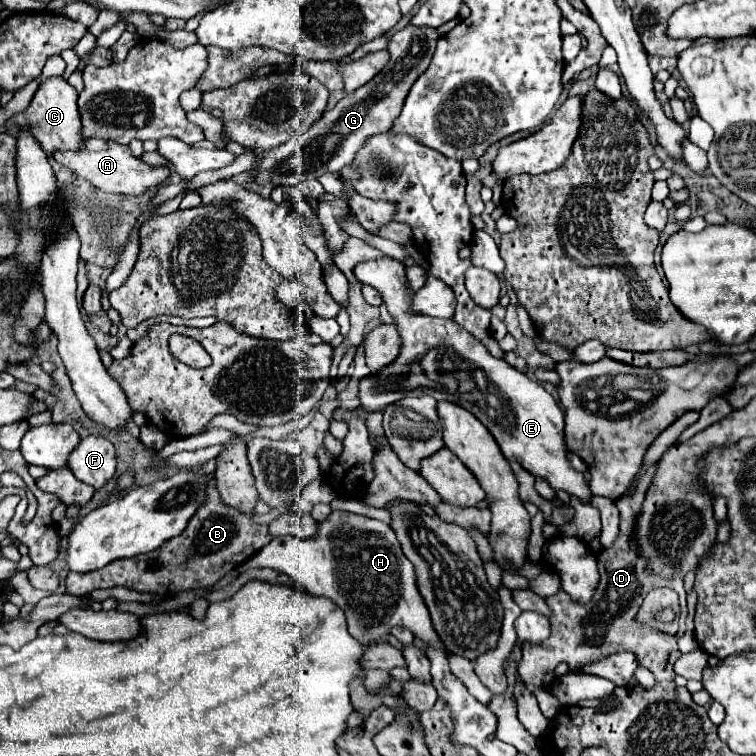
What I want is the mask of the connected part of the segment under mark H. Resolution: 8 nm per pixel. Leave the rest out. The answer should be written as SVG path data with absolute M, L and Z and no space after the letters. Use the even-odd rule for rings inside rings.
M331 512L331 516L319 524L319 536L315 536L311 540L299 540L299 538L291 538L291 536L273 538L267 546L263 546L255 556L251 556L237 570L245 572L249 568L273 568L273 570L285 572L291 578L295 578L297 582L301 582L305 592L309 592L311 596L331 598L345 612L349 634L365 646L385 640L385 636L391 632L393 626L405 626L405 628L413 630L413 634L419 636L421 640L425 640L433 646L441 646L441 640L433 630L429 610L417 590L413 566L401 552L395 532L385 522L371 520L367 516L359 516L359 514L351 514L351 512Z

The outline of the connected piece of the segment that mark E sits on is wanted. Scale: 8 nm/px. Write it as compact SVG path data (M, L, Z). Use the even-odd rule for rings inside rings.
M379 258L379 260L367 260L367 262L359 262L355 268L353 268L353 274L355 274L355 278L361 282L361 284L369 284L369 286L373 286L375 290L379 290L381 292L381 296L383 296L383 302L387 304L387 308L389 308L389 312L395 316L395 324L397 324L397 330L399 334L401 334L401 342L403 342L403 346L401 346L401 354L399 354L399 358L391 364L391 366L387 366L381 374L377 374L377 376L369 376L369 378L363 378L361 380L361 384L359 384L359 400L361 400L361 406L363 406L363 410L365 412L371 412L371 410L383 410L387 404L391 404L391 402L395 402L395 400L401 400L401 398L405 398L405 396L423 396L423 394L431 394L435 400L449 400L449 402L455 402L455 404L459 404L459 406L463 406L463 408L467 408L469 412L473 412L487 428L489 428L489 432L493 434L493 438L497 440L497 444L499 444L499 448L501 448L501 452L503 452L503 456L507 458L507 460L515 460L515 462L519 462L529 474L535 474L535 476L539 476L539 478L543 478L543 480L547 480L549 482L549 486L553 488L553 490L563 490L563 492L567 492L569 496L575 496L575 498L579 498L583 504L589 504L591 502L591 498L593 498L593 494L591 494L591 488L589 488L589 482L585 480L585 476L581 474L581 472L575 472L573 470L573 466L569 464L569 460L567 460L567 446L565 446L565 422L563 422L563 410L559 408L559 404L555 402L555 398L541 386L541 384L537 384L537 382L533 382L529 376L525 376L525 374L521 374L517 368L513 368L513 366L509 366L505 360L499 360L499 358L495 358L495 356L491 356L489 354L489 350L477 340L477 338L473 338L471 334L467 334L467 330L463 330L459 324L455 324L453 320L441 320L441 318L431 318L431 316L417 316L417 314L409 314L409 306L411 306L411 298L413 298L413 290L409 288L409 284L407 284L407 278L405 278L405 266L401 264L401 262L397 262L397 260L393 260L393 258ZM443 346L443 358L451 358L451 362L447 362L445 360L445 366L441 368L441 372L435 372L435 378L433 378L433 382L431 380L423 380L423 384L415 384L415 386L409 386L407 382L409 382L409 376L413 374L413 364L419 364L423 358L425 358L425 354L429 352L429 350L439 350Z

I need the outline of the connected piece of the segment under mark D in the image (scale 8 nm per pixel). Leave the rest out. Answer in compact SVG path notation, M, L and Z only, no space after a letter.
M651 464L647 468L647 472L641 476L637 488L625 496L619 498L615 504L621 512L621 524L619 524L619 534L615 538L615 542L611 544L611 548L601 550L597 554L599 560L599 574L601 580L597 584L595 596L593 600L583 606L579 602L569 602L569 594L559 590L557 594L547 598L547 606L551 610L551 634L545 642L541 644L523 644L523 660L519 666L519 674L525 682L525 686L529 688L529 692L533 692L533 688L543 688L549 690L551 684L555 682L555 668L565 662L571 670L583 666L585 662L599 662L611 654L617 652L617 644L609 642L609 638L605 636L605 620L619 620L623 616L625 610L629 610L631 606L637 606L643 602L643 598L653 590L653 588L673 588L679 590L679 596L685 598L685 588L683 588L683 576L675 576L675 578L659 578L647 572L647 560L639 554L639 546L635 544L635 526L637 526L637 518L639 518L639 510L643 506L643 498L647 492L647 486L651 486L651 478L655 476L655 464Z

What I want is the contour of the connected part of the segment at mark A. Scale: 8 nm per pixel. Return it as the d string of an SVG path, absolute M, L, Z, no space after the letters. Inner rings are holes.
M89 138L85 142L85 150L77 150L77 152L55 152L53 158L71 168L75 174L79 174L81 178L89 180L93 186L97 186L103 192L111 192L111 194L127 194L127 196L143 196L147 190L161 186L169 176L171 170L167 166L161 168L153 168L147 166L141 158L135 158L129 150L129 146L121 146L117 142L111 140L99 140L99 138Z

